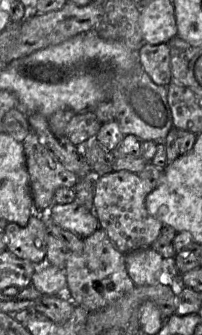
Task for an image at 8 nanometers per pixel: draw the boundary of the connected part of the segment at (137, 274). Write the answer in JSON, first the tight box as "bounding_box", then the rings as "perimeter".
{"bounding_box":[125,247,163,286],"perimeter":[[[151,247],[126,254],[125,264],[135,286],[152,285],[162,277],[163,257]]]}

